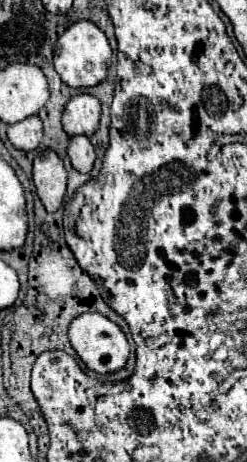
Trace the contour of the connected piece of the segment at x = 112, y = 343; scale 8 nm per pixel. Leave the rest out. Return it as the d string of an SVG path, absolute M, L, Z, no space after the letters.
M83 313L79 315L71 327L69 327L69 341L71 347L77 351L77 355L81 357L81 361L93 369L95 373L113 373L125 367L127 359L129 359L129 343L127 337L123 335L123 331L109 321L107 317L99 315L99 313Z

